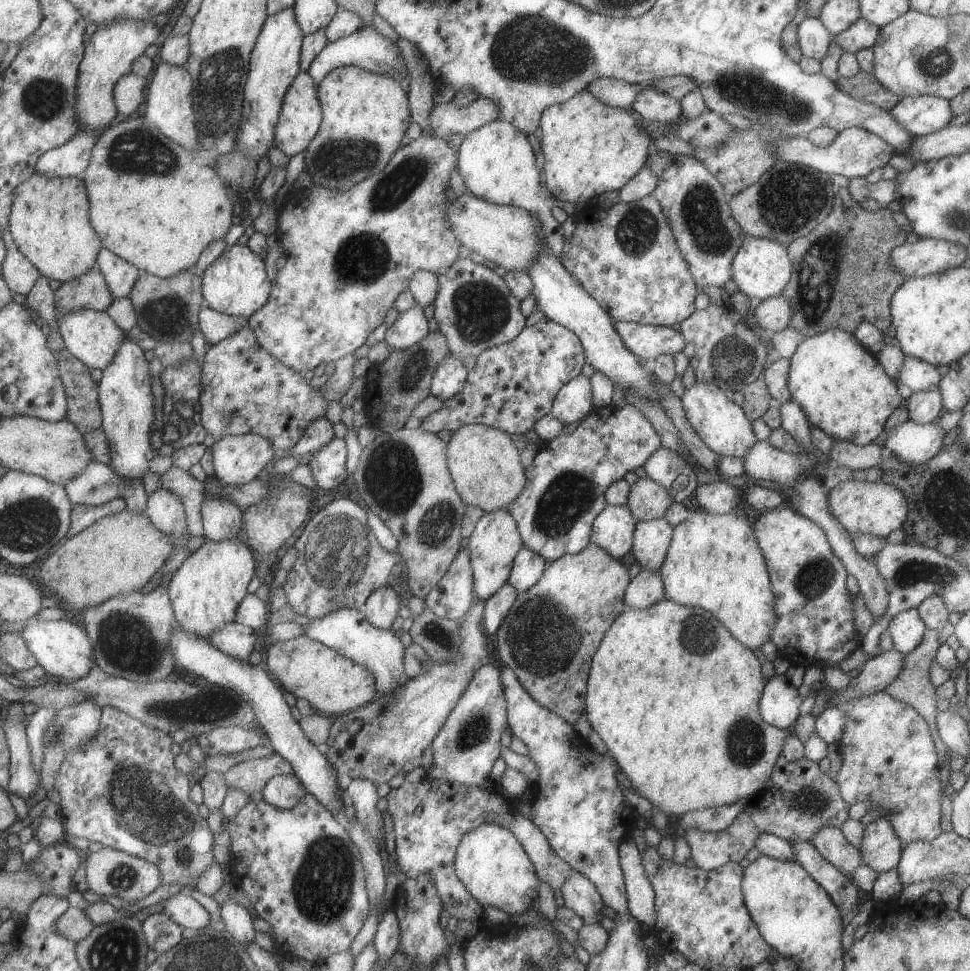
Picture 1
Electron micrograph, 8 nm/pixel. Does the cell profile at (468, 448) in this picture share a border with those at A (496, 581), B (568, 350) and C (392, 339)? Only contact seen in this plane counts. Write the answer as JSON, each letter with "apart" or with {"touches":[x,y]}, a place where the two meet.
{"A":{"touches":[494,509]},"B":{"touches":[484,425]},"C":"apart"}

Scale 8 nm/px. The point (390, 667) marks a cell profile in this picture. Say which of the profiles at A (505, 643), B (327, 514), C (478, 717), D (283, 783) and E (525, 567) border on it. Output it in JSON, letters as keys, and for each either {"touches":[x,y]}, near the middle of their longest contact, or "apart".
{"A":"apart","B":{"touches":[335,610]},"C":"apart","D":"apart","E":"apart"}

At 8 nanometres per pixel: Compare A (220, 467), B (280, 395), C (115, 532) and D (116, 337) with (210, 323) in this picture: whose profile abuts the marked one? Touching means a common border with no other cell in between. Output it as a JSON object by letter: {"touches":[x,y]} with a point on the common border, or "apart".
{"A":"apart","B":{"touches":[229,334]},"C":"apart","D":"apart"}

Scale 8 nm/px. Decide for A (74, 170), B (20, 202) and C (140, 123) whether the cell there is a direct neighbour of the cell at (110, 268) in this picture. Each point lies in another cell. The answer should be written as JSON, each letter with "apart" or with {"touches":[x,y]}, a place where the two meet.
{"A":"apart","B":{"touches":[97,255]},"C":{"touches":[122,258]}}

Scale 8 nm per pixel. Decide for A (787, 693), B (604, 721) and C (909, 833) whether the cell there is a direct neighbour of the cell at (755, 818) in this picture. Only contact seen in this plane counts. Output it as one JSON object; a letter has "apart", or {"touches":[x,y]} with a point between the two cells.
{"A":"apart","B":{"touches":[767,778]},"C":{"touches":[840,794]}}

